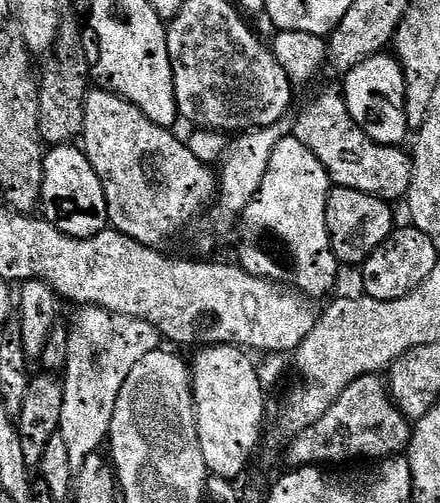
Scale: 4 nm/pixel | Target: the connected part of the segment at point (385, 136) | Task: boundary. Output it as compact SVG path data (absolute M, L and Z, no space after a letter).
M382 53L355 65L344 76L343 98L355 125L385 147L404 144L405 134L411 131L405 112L405 74L392 54Z

